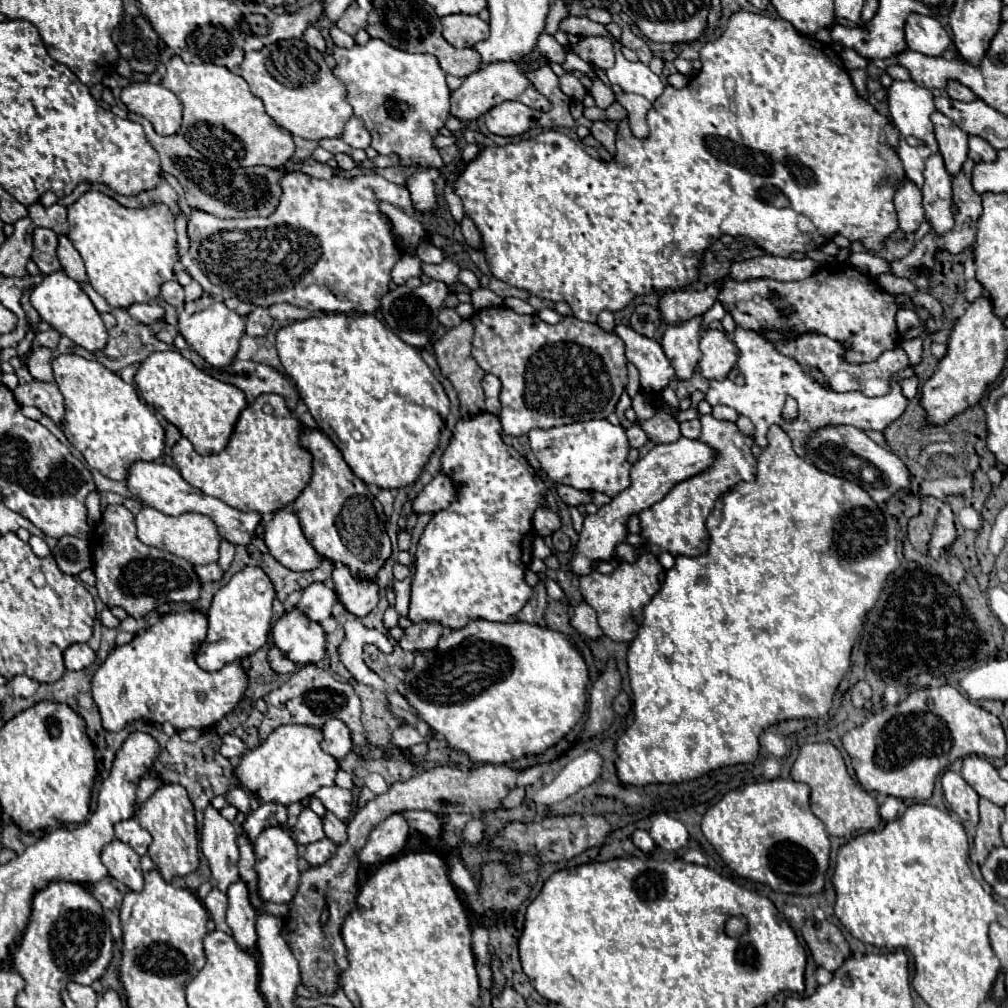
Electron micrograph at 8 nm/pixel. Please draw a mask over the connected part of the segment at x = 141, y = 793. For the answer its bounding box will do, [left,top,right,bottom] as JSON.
[137,774,163,806]

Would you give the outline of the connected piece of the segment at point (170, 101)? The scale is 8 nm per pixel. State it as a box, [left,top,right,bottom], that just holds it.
[121,82,183,136]

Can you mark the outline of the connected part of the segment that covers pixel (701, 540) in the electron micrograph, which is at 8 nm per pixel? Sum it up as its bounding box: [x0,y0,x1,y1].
[611,414,755,562]

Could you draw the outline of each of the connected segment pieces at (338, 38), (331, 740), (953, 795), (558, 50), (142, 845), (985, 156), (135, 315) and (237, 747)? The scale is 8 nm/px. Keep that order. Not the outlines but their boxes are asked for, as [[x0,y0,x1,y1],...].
[[331,26,355,48],[321,718,353,760],[941,770,979,822],[537,34,565,64],[115,818,151,856],[969,136,997,162],[127,302,165,326],[221,734,245,760]]

